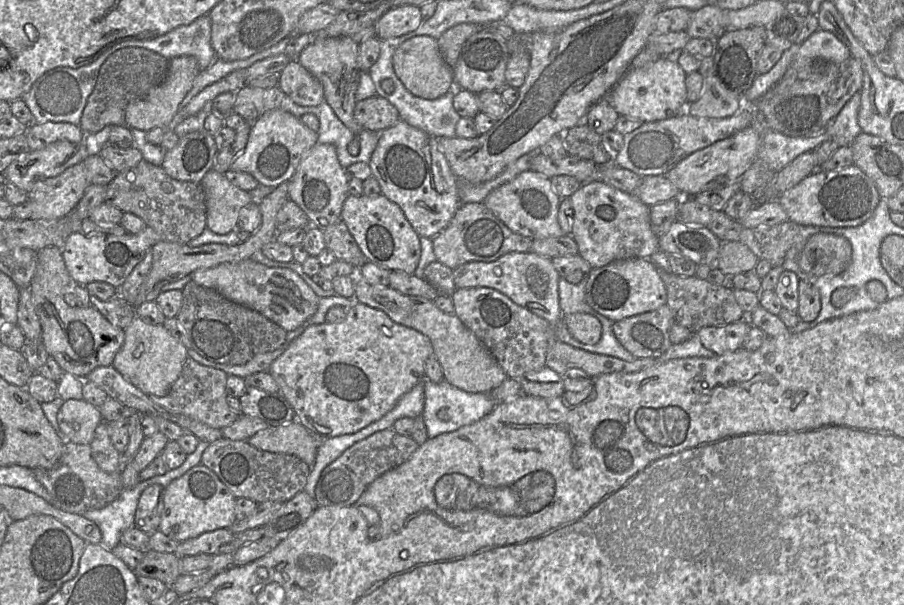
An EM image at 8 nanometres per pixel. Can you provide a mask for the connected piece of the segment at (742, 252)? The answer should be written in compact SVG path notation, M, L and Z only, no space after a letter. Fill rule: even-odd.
M722 241L715 267L727 276L754 270L759 259L745 244L737 241Z

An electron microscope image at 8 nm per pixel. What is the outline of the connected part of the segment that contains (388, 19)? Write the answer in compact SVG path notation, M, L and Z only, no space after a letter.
M406 5L393 8L374 24L375 37L379 40L400 37L416 30L422 23L420 7Z

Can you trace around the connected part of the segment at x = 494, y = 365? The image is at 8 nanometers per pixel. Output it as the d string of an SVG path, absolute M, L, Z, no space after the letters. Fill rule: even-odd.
M358 268L349 276L354 285L355 301L383 311L395 323L412 328L430 339L434 356L443 370L443 380L452 386L468 393L490 393L507 379L496 359L455 314L444 313L432 300L404 295L390 286L369 284Z

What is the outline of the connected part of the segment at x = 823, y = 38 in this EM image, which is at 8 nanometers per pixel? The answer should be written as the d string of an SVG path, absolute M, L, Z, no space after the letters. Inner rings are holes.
M819 28L800 45L799 51L789 67L798 69L815 58L839 63L849 57L851 57L851 52L844 43L831 32Z

